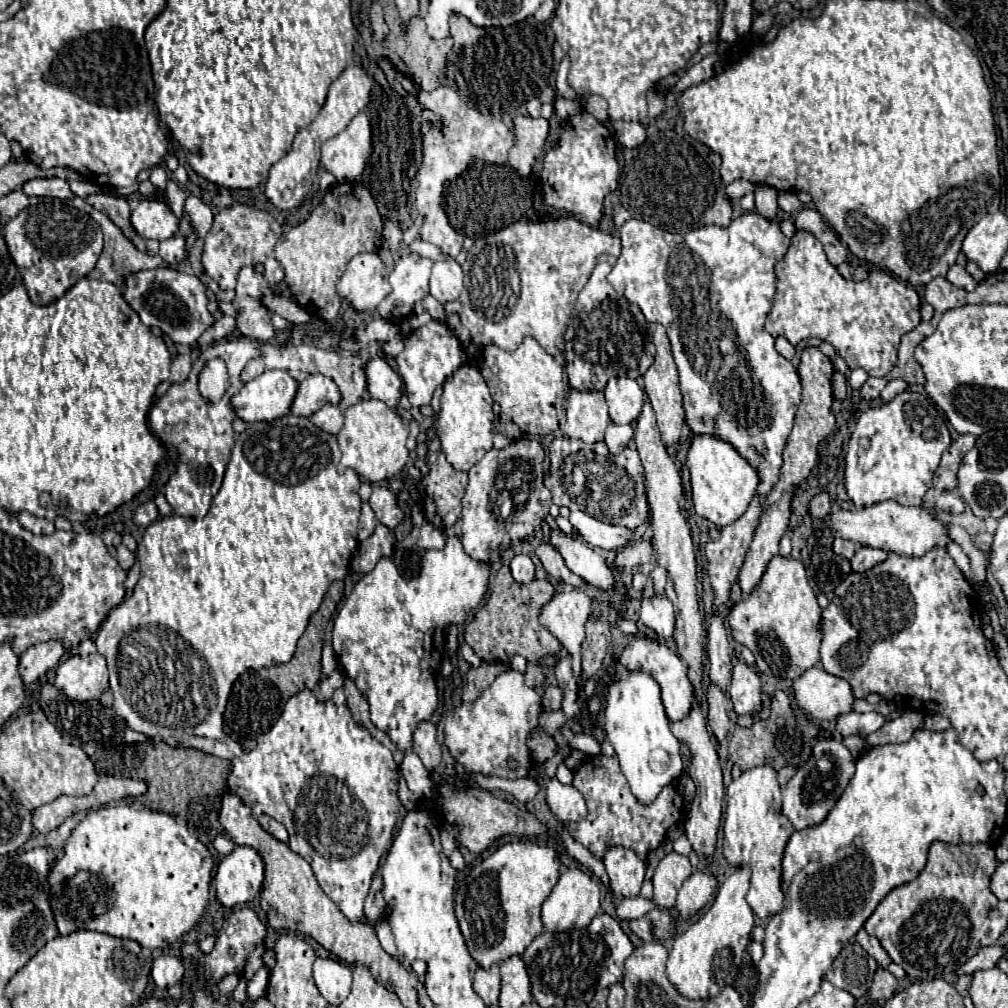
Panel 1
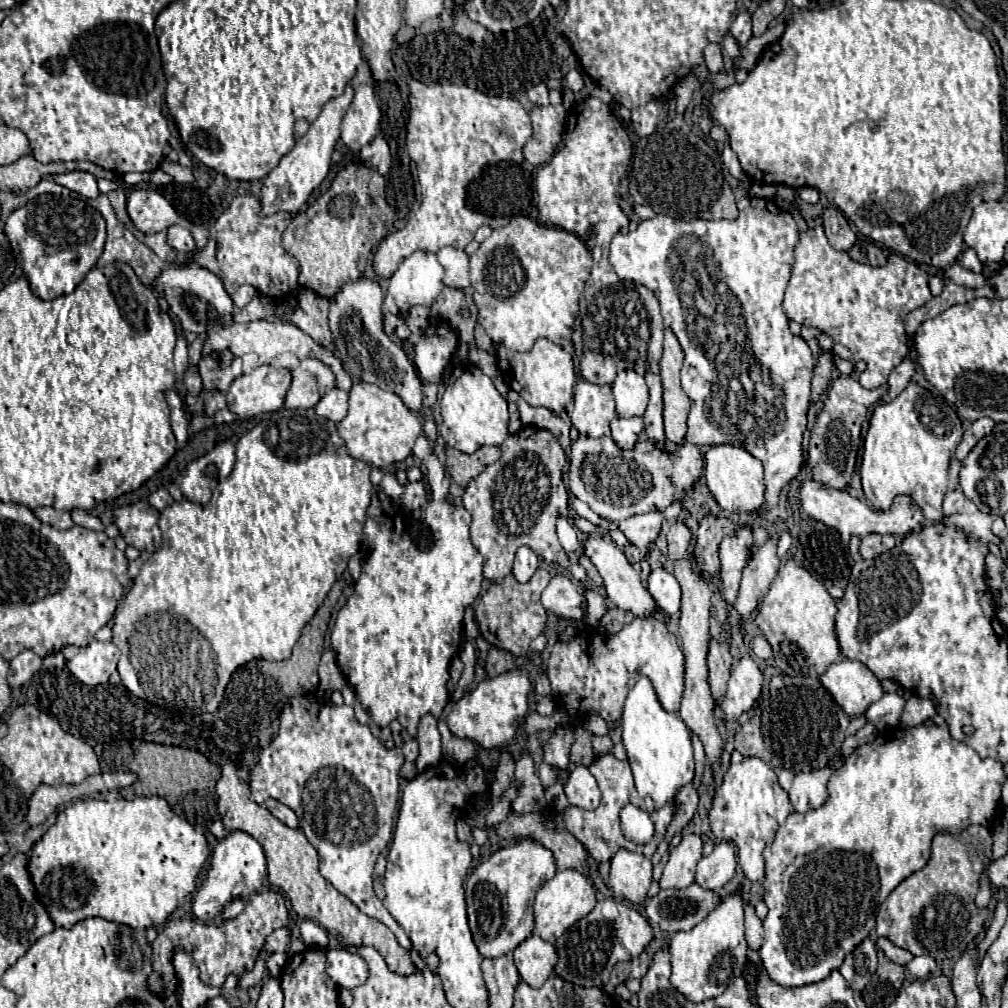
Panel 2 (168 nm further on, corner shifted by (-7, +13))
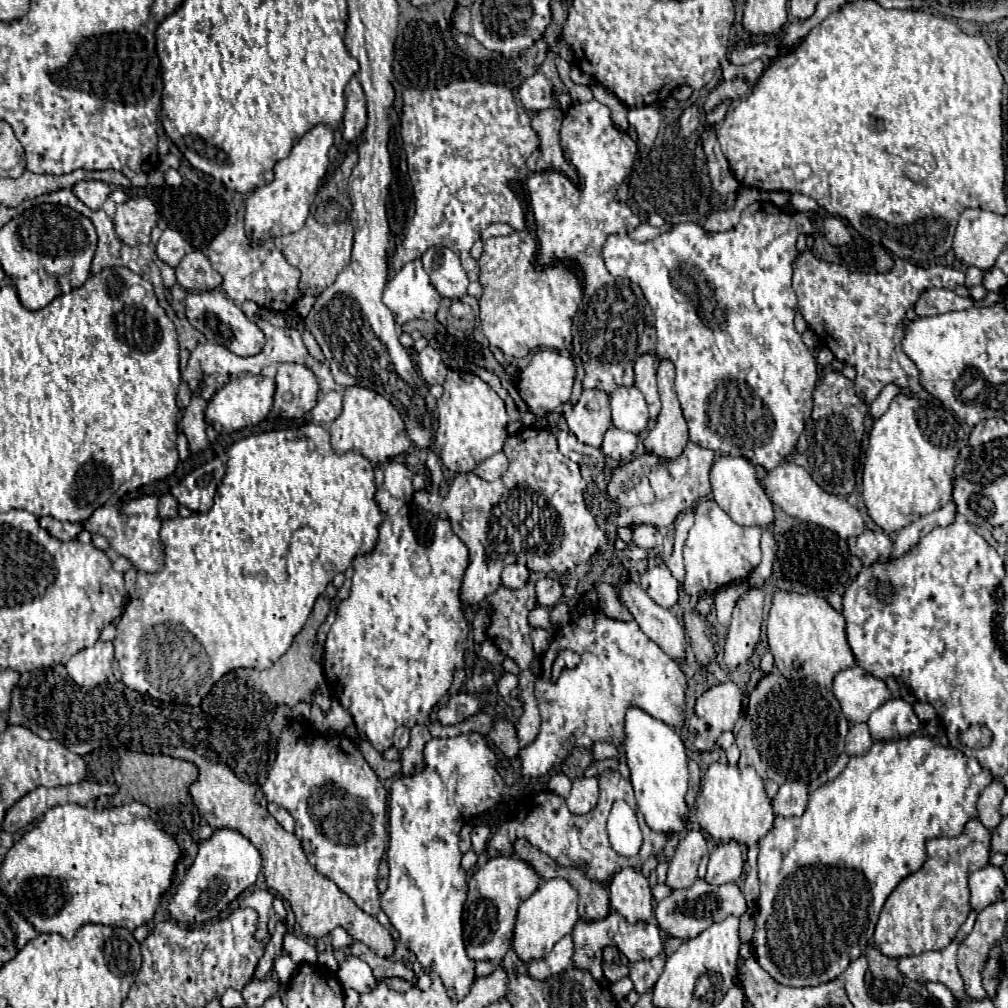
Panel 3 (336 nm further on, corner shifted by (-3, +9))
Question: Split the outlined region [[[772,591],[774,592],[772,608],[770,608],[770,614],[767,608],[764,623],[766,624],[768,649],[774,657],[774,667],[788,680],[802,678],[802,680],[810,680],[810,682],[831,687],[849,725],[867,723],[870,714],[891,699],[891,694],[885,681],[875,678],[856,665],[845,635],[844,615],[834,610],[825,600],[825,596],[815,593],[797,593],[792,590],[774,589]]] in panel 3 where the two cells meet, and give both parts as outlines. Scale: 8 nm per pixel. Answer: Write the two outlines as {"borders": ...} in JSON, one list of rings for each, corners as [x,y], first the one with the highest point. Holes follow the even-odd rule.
{"borders":[[[[774,589],[774,596],[772,596],[772,608],[770,608],[770,614],[767,612],[765,614],[764,623],[766,624],[766,636],[767,636],[767,645],[769,652],[773,654],[774,657],[774,667],[779,670],[782,676],[788,678],[788,680],[798,680],[798,678],[802,678],[802,680],[810,680],[810,682],[816,682],[816,684],[820,684],[822,686],[832,685],[832,679],[837,672],[840,670],[844,670],[845,668],[851,668],[856,665],[855,658],[852,655],[852,650],[849,648],[848,641],[845,635],[845,618],[841,612],[838,612],[830,606],[829,602],[825,600],[825,596],[816,595],[815,593],[797,593],[792,590],[779,590]]],[[[858,665],[837,672],[832,679],[831,690],[840,704],[844,716],[848,719],[849,725],[867,723],[870,714],[891,699],[885,681],[875,678]]]]}

